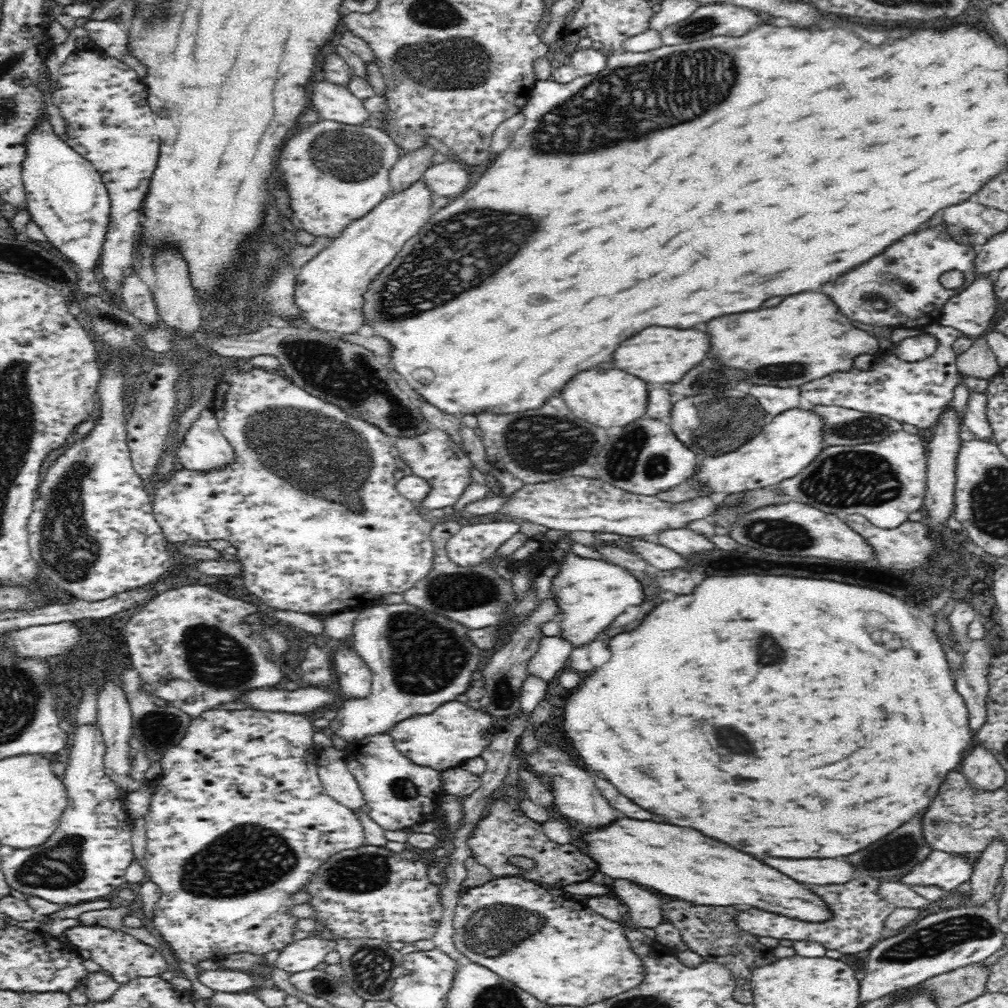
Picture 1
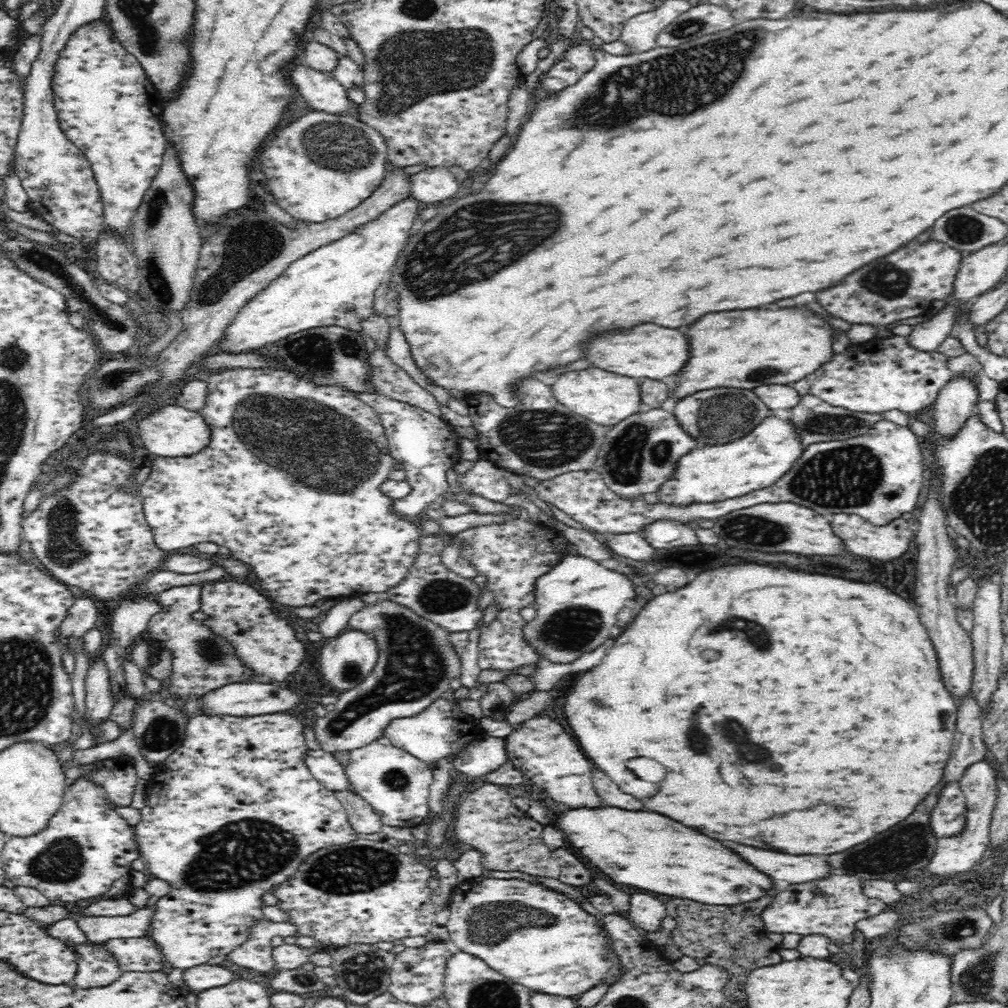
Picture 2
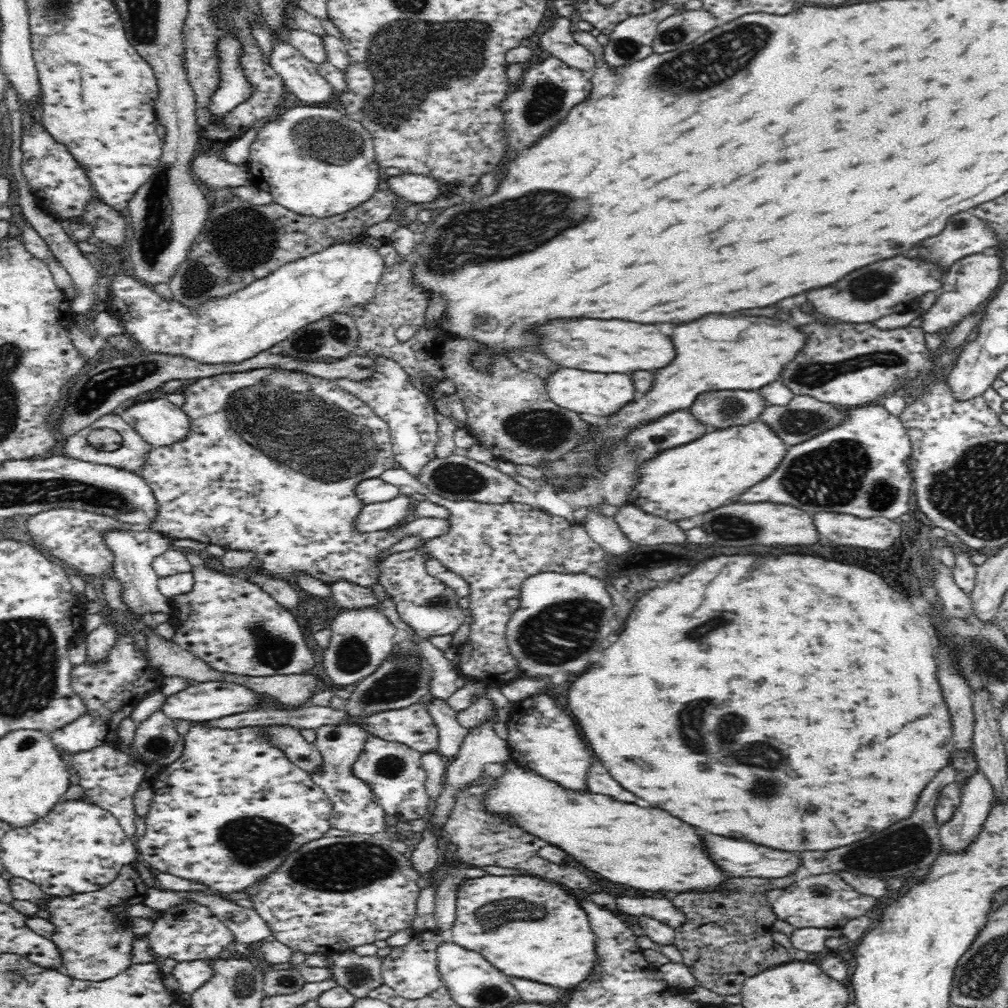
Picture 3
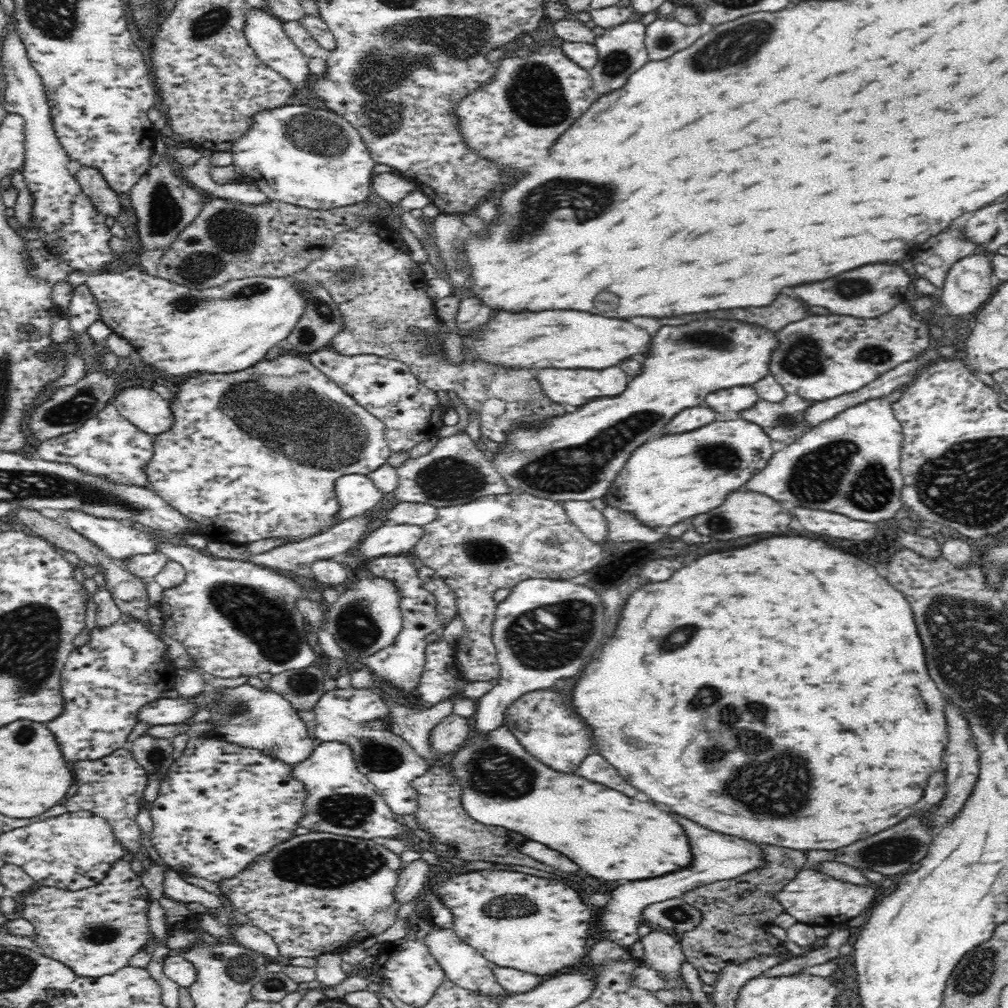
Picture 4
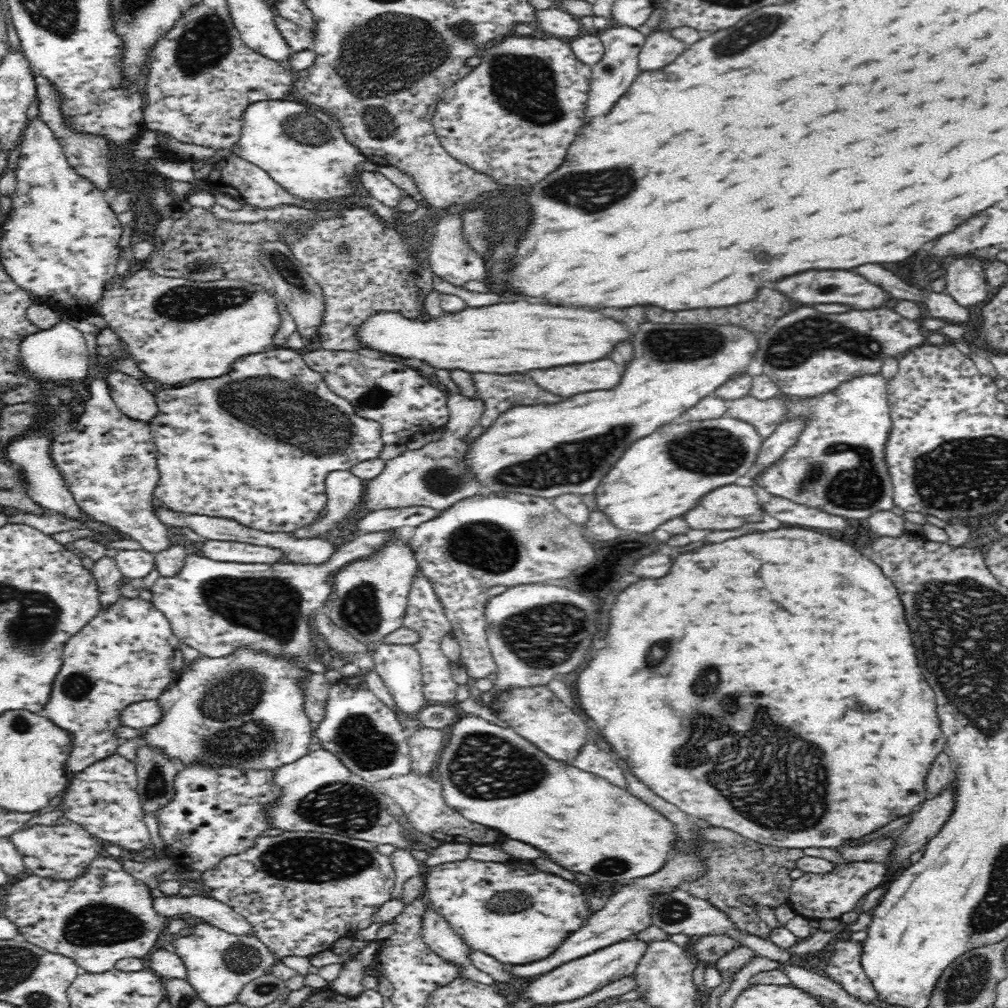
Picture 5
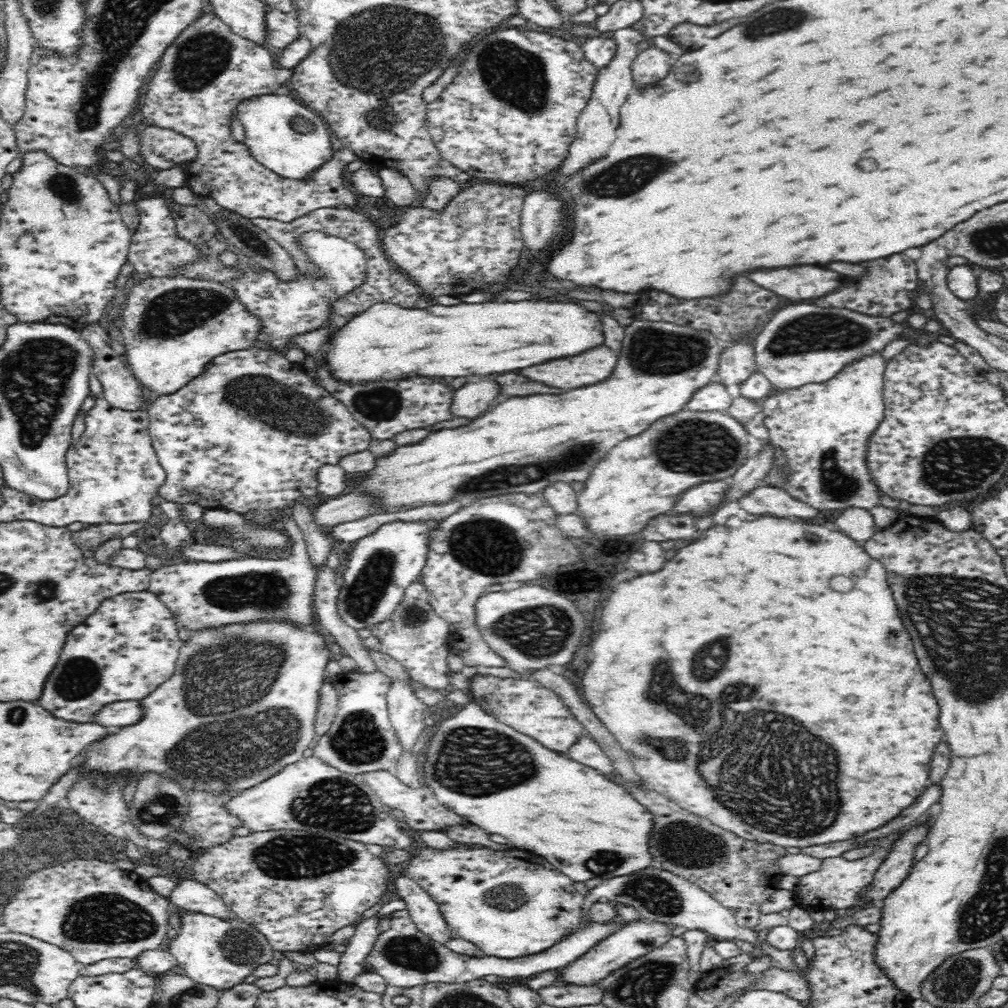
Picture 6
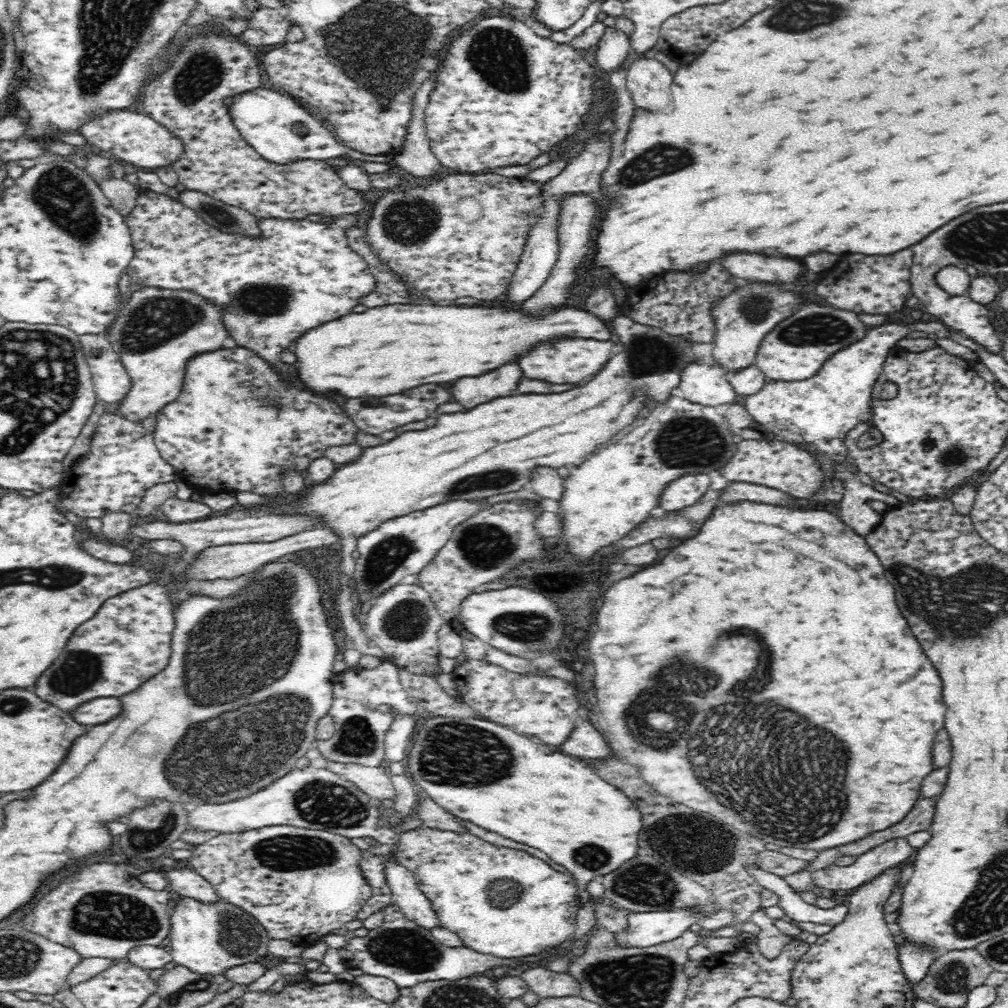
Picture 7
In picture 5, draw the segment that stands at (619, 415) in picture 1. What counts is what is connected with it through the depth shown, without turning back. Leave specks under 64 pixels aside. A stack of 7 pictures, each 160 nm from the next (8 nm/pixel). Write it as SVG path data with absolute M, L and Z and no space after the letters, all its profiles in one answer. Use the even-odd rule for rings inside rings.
M610 358L606 362L594 362L586 366L564 366L552 370L528 370L530 378L538 382L540 388L570 398L580 392L612 390L620 384L624 368L618 368Z

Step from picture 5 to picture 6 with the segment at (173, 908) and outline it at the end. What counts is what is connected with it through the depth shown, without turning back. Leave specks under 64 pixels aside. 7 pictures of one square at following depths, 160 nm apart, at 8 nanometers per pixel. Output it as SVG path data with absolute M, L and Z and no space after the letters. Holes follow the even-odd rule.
M177 878L177 880L176 888L165 898L179 912L200 912L220 920L234 920L236 918L228 905L201 882L192 878Z

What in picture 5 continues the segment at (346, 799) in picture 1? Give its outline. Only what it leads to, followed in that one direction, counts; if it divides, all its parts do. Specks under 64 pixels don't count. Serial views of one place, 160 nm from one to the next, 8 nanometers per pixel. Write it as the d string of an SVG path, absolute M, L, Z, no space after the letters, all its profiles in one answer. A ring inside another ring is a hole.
M236 650L232 656L228 658L205 658L201 656L194 660L189 666L184 665L180 677L158 698L160 705L164 710L164 719L156 726L150 726L146 730L146 734L142 736L146 744L149 746L158 746L165 750L168 757L182 761L182 764L191 763L192 761L200 761L202 763L218 763L218 765L240 765L240 767L272 767L278 769L281 766L290 764L295 760L303 758L309 754L310 745L315 742L311 721L304 713L304 699L302 699L302 691L298 689L298 680L302 675L310 673L307 669L296 666L298 660L281 660L281 658L270 658L267 654L255 654L251 650Z

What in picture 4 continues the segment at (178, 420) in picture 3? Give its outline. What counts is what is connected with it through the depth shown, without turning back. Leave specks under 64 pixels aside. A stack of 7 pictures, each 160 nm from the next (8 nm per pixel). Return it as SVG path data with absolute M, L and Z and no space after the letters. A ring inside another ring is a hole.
M132 386L122 388L112 404L118 412L152 439L174 426L174 413L170 401L153 388Z

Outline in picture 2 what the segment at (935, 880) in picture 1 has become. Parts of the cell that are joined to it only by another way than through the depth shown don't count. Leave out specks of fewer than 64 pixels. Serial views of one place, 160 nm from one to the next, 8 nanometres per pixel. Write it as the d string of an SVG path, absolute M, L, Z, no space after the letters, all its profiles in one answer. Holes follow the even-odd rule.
M986 759L976 761L964 769L958 781L966 797L968 819L966 830L956 838L938 838L934 854L928 861L926 868L923 868L930 876L956 878L956 876L966 874L968 870L972 870L984 858L984 852L986 852L989 845L989 828L997 804L997 771L995 765L988 763Z

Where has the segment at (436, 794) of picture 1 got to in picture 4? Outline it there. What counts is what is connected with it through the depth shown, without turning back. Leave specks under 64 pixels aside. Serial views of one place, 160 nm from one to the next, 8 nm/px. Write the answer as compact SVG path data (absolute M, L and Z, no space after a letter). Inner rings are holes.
M335 689L326 692L313 711L316 713L316 738L322 742L341 740L349 744L358 770L374 784L392 814L403 817L415 816L419 812L418 789L413 783L416 778L424 776L429 766L401 736L382 725L382 718L390 711L380 696L374 696L370 690Z

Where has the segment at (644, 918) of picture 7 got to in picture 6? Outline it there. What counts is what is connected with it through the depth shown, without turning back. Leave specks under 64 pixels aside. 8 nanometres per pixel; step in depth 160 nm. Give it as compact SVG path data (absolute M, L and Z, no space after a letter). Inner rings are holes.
M632 922L628 926L620 930L616 930L614 934L610 934L608 938L600 944L588 950L578 960L574 960L571 964L560 969L560 975L557 982L561 982L564 986L594 986L598 982L605 980L608 976L618 972L626 965L634 963L638 958L645 956L666 944L672 938L672 926L660 924L659 922Z

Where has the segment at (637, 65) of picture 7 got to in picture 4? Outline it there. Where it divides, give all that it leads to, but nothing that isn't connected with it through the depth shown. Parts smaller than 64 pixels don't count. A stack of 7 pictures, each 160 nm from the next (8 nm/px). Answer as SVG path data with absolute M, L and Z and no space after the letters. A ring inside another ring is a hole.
M673 17L656 19L646 30L645 45L649 59L665 59L677 50L696 42L708 29L700 20L698 24L682 24Z

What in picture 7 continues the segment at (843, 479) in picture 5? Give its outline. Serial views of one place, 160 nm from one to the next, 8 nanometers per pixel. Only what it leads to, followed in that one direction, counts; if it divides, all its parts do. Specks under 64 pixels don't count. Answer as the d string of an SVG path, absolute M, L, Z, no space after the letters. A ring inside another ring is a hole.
M934 319L915 321L906 325L884 323L880 326L872 327L868 331L869 334L866 339L857 344L850 345L844 350L840 350L832 358L826 360L824 367L816 376L808 378L806 381L798 382L768 380L766 386L758 394L742 396L744 407L754 417L754 421L761 426L766 436L772 437L778 442L786 442L792 446L797 446L811 454L816 461L824 480L809 496L812 502L822 502L824 504L824 502L840 502L842 500L844 492L846 492L846 485L844 485L842 479L837 478L839 473L834 469L836 466L843 466L843 470L849 472L850 475L854 475L854 477L858 474L859 468L854 468L852 464L848 464L850 453L848 452L848 447L844 445L844 440L848 438L846 434L850 430L854 430L858 424L872 425L872 416L874 416L874 405L872 405L874 395L872 395L872 390L874 390L874 384L880 378L882 368L885 366L886 357L889 356L889 349L896 346L898 341L914 332L934 333L939 338L950 337L950 334L952 334L950 329Z

